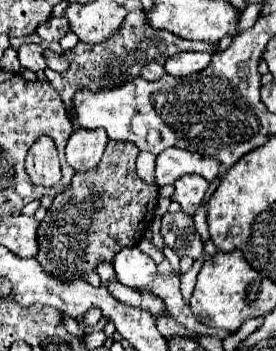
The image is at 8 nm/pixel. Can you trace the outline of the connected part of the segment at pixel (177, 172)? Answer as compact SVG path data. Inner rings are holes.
M170 147L164 149L160 155L156 155L156 183L166 185L174 183L180 175L202 175L204 179L212 181L220 173L220 165L214 163L214 159L202 157L198 153Z

